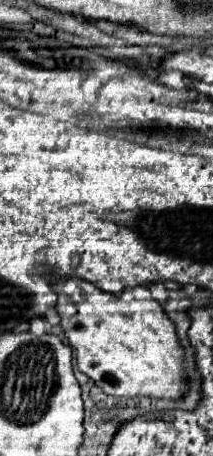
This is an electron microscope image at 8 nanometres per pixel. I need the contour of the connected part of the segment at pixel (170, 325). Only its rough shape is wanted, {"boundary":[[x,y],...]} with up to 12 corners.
{"boundary":[[54,284],[78,370],[110,396],[180,400],[184,348],[128,288]]}

